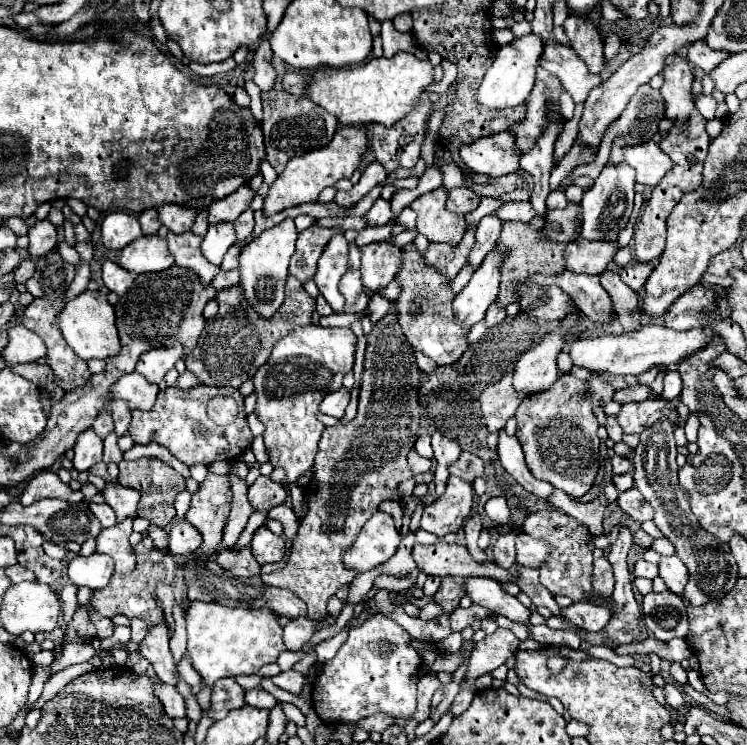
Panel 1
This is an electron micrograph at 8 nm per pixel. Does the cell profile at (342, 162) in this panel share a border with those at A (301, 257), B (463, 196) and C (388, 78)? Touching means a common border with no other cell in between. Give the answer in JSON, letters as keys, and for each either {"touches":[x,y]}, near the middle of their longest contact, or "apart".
{"A":"apart","B":"apart","C":{"touches":[354,125]}}

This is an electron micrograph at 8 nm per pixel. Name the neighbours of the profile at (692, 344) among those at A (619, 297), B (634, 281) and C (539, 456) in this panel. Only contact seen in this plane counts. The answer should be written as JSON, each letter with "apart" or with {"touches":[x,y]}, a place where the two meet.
{"A":{"touches":[636,330]},"B":"apart","C":{"touches":[597,373]}}

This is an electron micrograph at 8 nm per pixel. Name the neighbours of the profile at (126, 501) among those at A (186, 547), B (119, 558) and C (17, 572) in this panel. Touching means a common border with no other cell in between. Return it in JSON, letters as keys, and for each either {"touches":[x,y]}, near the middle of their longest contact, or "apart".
{"A":"apart","B":{"touches":[125,519]},"C":"apart"}

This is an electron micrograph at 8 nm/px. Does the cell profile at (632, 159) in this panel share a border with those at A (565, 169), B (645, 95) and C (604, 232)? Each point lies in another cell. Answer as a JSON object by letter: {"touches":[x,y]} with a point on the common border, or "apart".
{"A":"apart","B":{"touches":[641,144]},"C":{"touches":[633,168]}}

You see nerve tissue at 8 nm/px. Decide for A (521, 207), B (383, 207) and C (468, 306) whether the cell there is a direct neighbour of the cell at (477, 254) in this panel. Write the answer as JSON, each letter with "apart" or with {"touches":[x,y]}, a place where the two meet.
{"A":{"touches":[498,216]},"B":"apart","C":{"touches":[486,254]}}

